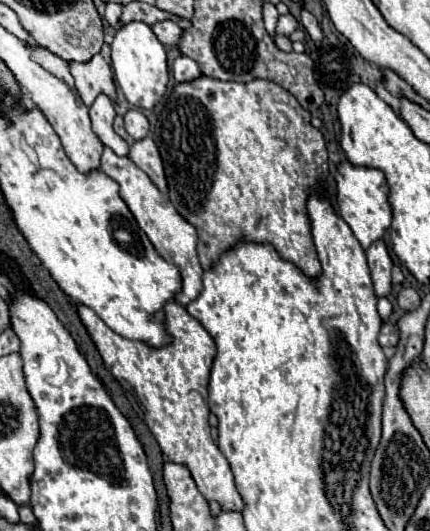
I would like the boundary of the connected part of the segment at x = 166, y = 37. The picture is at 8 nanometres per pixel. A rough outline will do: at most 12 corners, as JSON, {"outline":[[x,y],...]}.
{"outline":[[162,21],[152,31],[158,41],[178,47],[184,33],[174,21]]}

